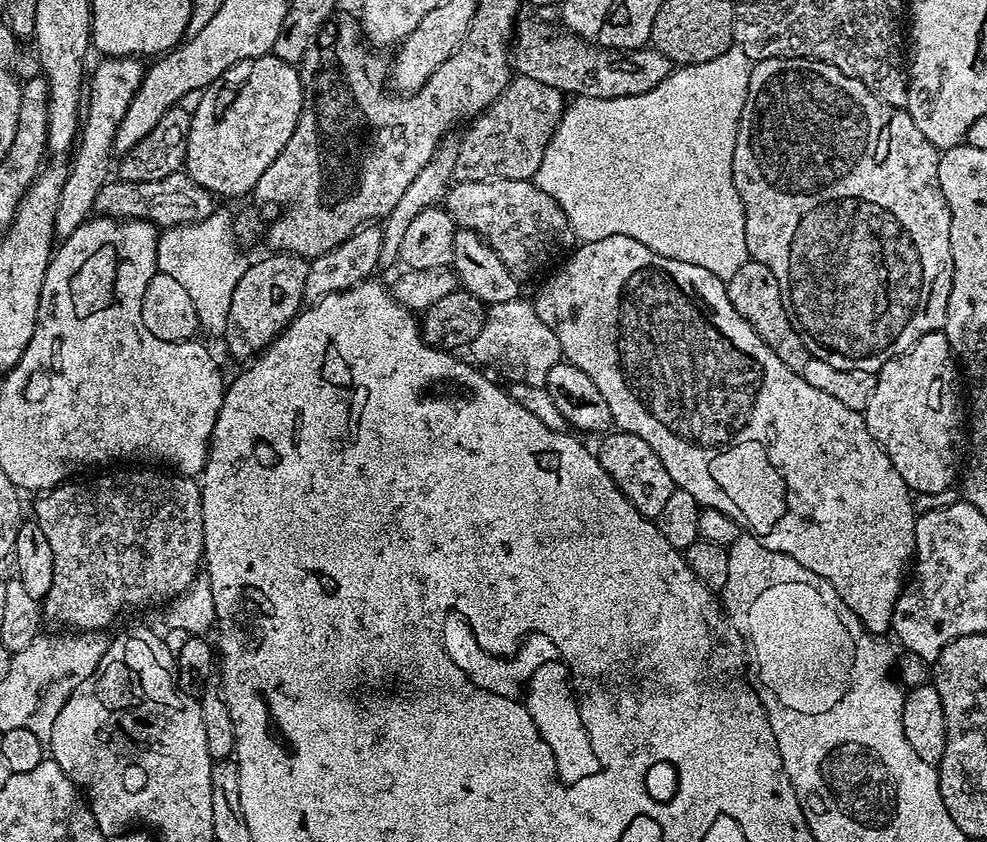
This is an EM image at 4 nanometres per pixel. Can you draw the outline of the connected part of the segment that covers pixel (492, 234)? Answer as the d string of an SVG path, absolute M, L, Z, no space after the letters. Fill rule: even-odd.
M497 176L485 180L462 180L448 189L446 207L457 225L482 236L517 278L542 271L574 240L572 224L559 202L532 180Z

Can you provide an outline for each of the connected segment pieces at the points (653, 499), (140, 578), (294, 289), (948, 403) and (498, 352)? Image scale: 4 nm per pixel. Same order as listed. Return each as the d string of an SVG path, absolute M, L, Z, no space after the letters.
M612 430L604 438L600 448L598 447L602 470L606 470L606 474L610 474L610 478L618 486L618 490L622 490L625 498L642 515L654 518L658 514L662 514L662 506L670 498L674 487L670 474L666 474L666 466L662 466L662 458L658 458L658 454L654 454L654 450L650 450L648 443L642 442L642 438L638 438L638 434L633 432Z
M140 466L137 472L120 472L117 476L104 476L93 484L72 484L65 482L39 497L36 504L34 523L42 526L42 534L50 541L50 550L54 550L54 582L42 601L42 616L52 624L65 624L68 630L83 630L96 632L108 630L112 623L123 614L127 608L136 608L139 604L160 604L171 602L176 597L188 591L202 572L204 560L204 523L202 522L202 493L200 484L193 477L173 474L168 470L151 472L151 467Z
M276 252L272 256L264 256L257 264L249 263L244 269L242 278L230 298L230 314L226 322L226 330L222 337L223 343L228 343L228 352L237 356L243 362L251 361L269 348L274 341L284 333L288 323L299 316L306 304L304 291L308 277L309 261L302 256L295 256L293 252Z
M943 331L926 334L910 350L890 358L890 362L886 362L886 366L880 368L880 371L876 373L874 398L870 398L870 406L866 406L866 410L862 415L866 426L870 430L870 434L884 447L884 453L890 458L890 462L894 462L894 470L898 470L898 474L902 474L902 482L906 482L906 486L913 493L938 494L957 483L958 477L962 472L962 456L960 460L960 451L963 450L964 444L966 448L966 392L962 387L962 372L958 367L958 361L952 355L952 347L944 336Z
M527 298L491 305L485 314L482 330L470 343L470 350L473 356L471 359L477 365L485 364L480 366L505 372L509 381L530 386L544 385L550 370L554 370L554 366L562 360L560 343L554 330L542 322L535 303Z

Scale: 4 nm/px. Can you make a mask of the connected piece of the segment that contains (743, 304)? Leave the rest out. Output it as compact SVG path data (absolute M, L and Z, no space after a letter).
M749 258L738 270L738 274L730 277L726 283L728 297L734 310L738 310L738 314L742 314L742 318L750 322L750 326L759 334L762 342L766 342L766 346L770 346L770 350L774 350L774 354L778 354L778 358L782 358L782 362L790 366L790 370L803 373L806 362L810 359L808 347L790 322L790 314L784 305L778 278L774 278L770 266L762 266L762 262Z

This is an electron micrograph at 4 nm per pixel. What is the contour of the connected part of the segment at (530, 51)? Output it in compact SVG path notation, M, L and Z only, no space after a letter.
M535 18L521 23L514 32L514 68L519 75L534 78L534 82L546 82L548 88L557 88L562 94L572 93L575 97L589 96L590 98L626 98L646 94L658 86L674 71L674 65L666 54L657 48L645 46L642 48L609 48L600 42L584 40L575 36L559 23L547 24Z

